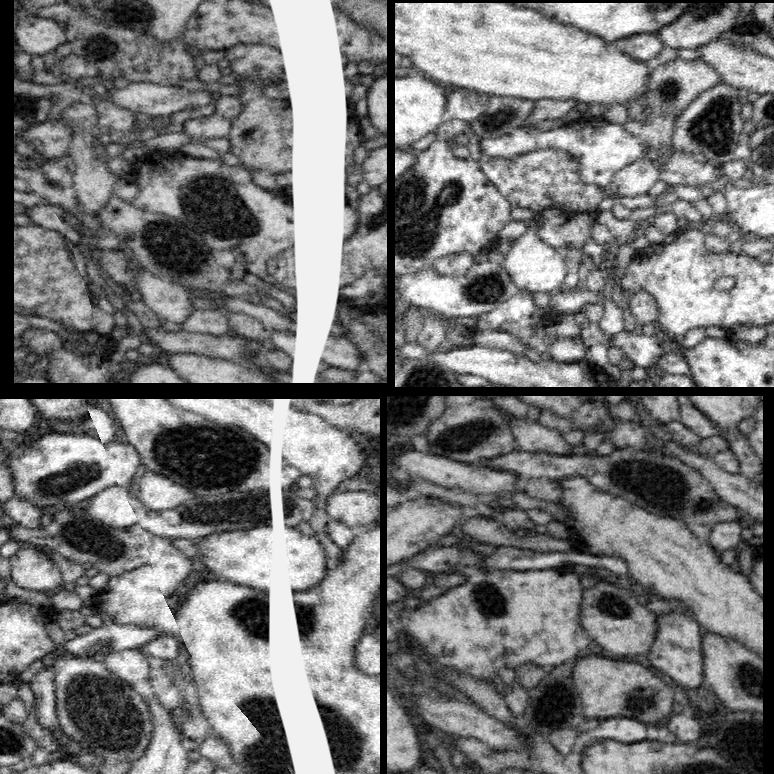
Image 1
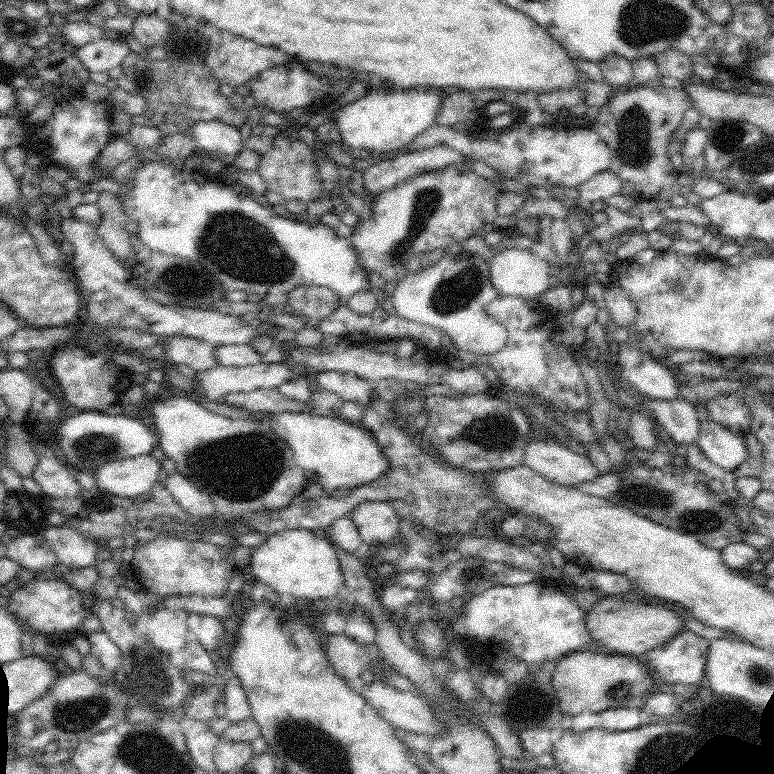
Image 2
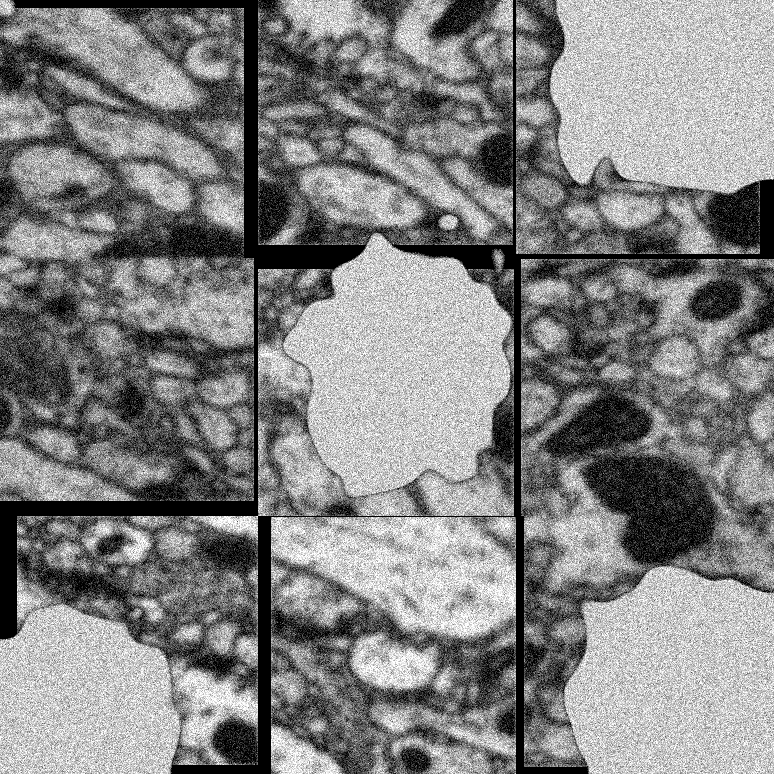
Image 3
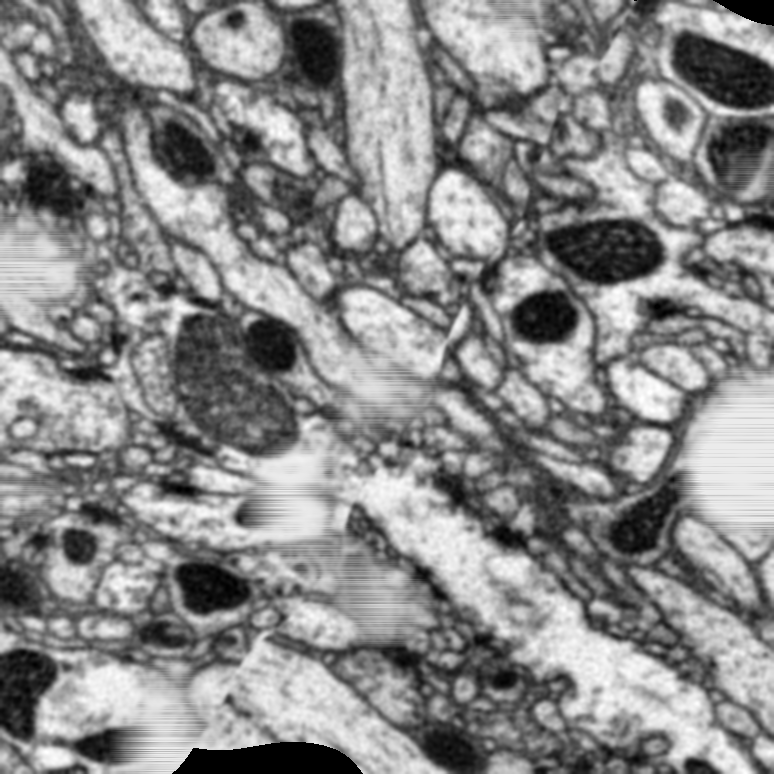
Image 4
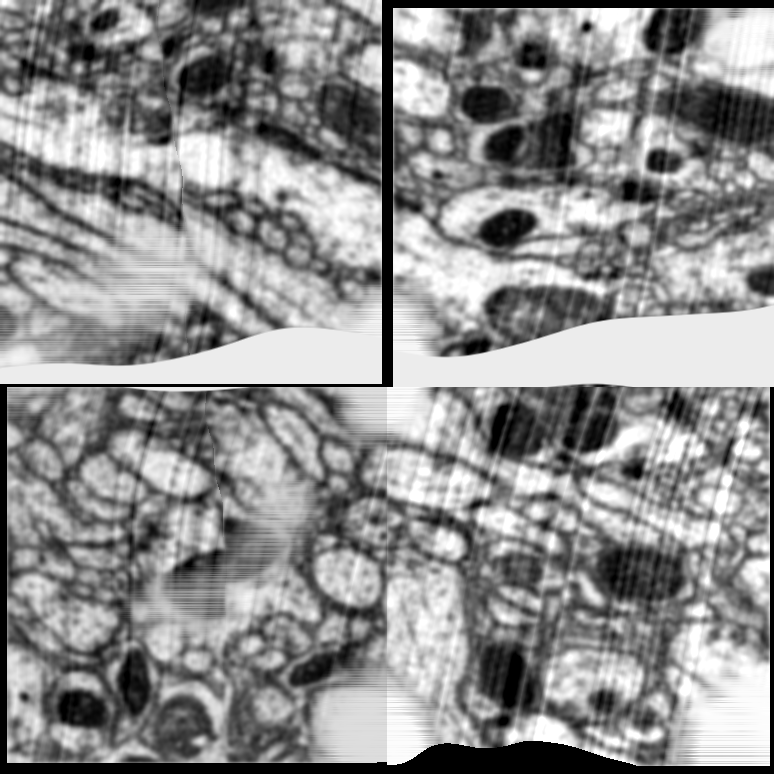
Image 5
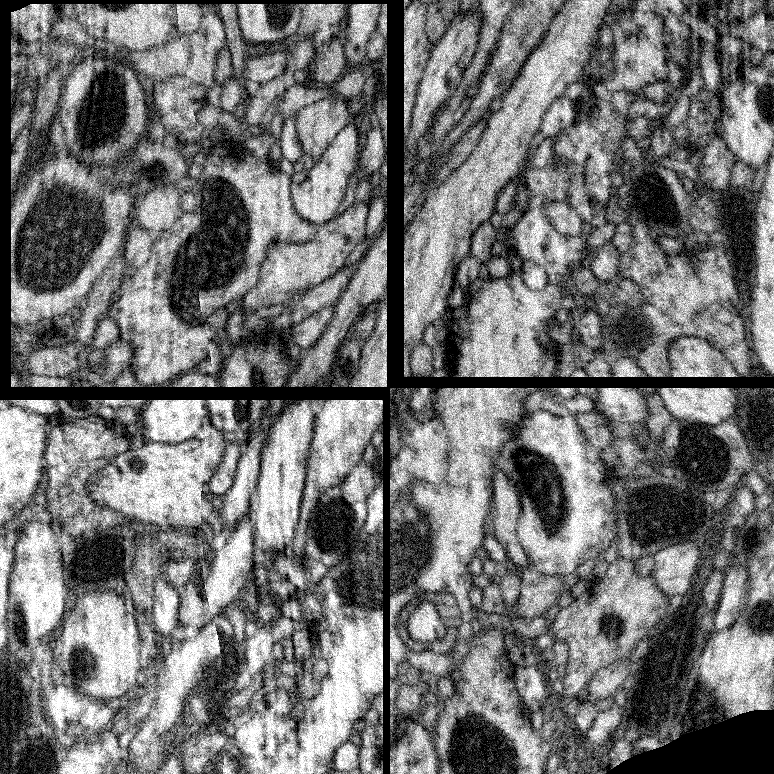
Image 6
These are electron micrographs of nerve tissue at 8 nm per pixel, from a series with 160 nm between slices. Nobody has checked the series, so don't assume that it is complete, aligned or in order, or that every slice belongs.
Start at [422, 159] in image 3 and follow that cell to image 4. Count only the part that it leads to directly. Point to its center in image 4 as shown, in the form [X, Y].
[308, 263]

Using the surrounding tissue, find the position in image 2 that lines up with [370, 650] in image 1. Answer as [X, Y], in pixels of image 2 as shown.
[356, 658]

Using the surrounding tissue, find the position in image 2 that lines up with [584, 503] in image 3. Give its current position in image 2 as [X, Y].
[101, 773]

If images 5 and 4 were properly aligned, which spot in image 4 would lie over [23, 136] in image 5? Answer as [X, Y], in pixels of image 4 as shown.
[672, 694]

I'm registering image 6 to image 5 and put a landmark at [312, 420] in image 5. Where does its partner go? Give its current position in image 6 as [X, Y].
[359, 285]

